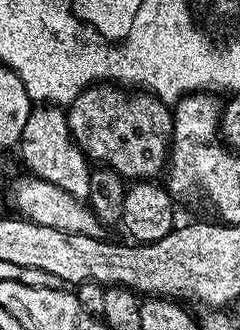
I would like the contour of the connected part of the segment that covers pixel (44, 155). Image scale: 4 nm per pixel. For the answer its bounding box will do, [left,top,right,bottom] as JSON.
[19,108,92,198]

